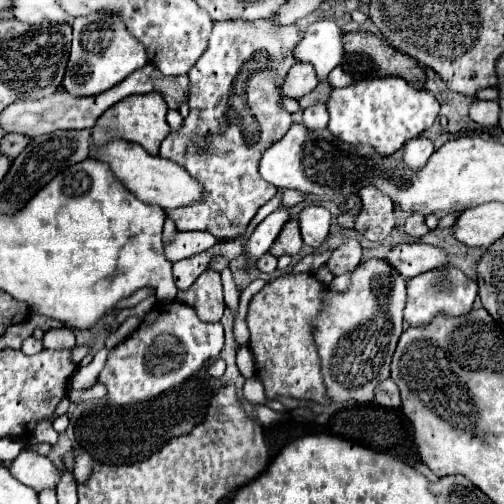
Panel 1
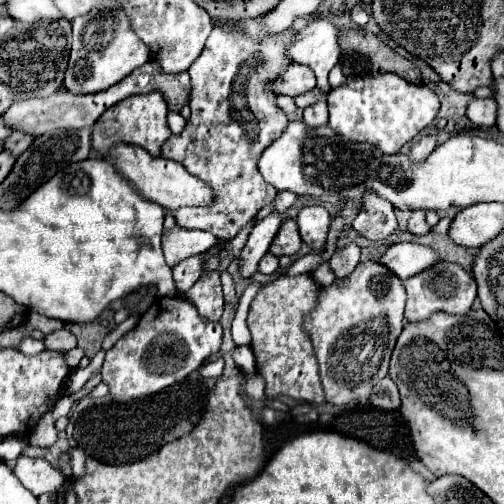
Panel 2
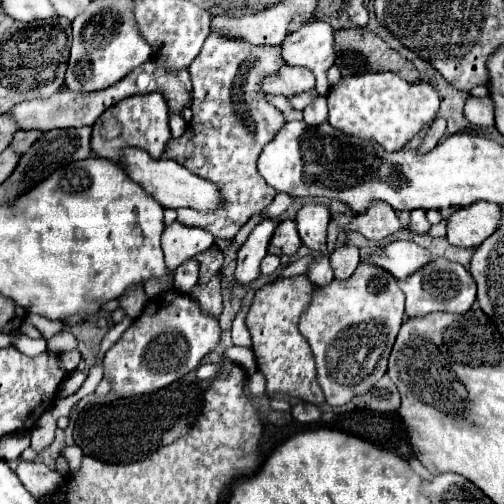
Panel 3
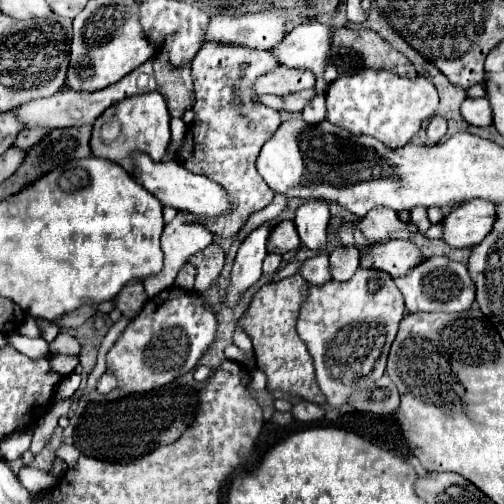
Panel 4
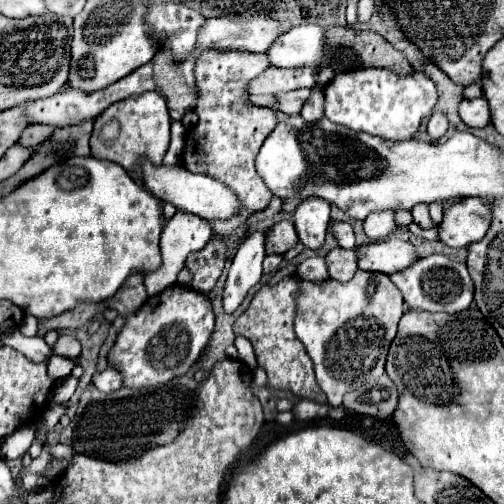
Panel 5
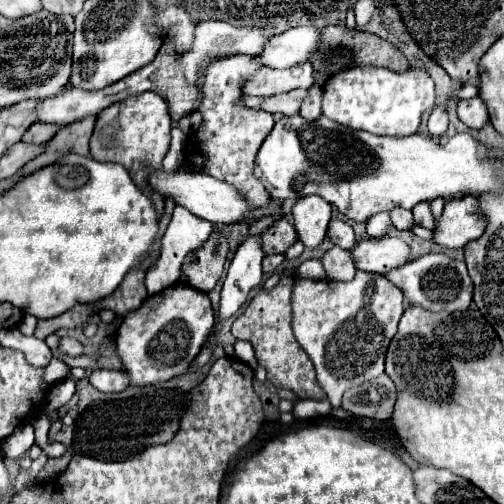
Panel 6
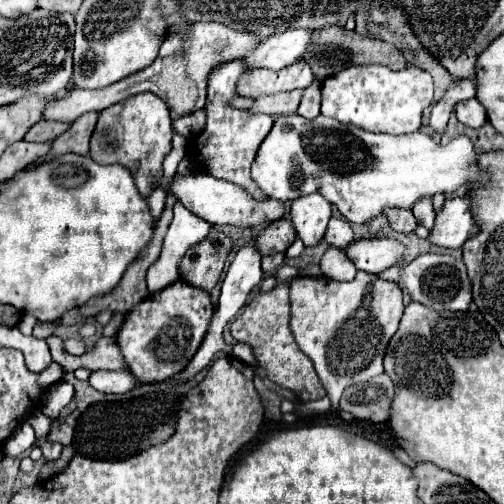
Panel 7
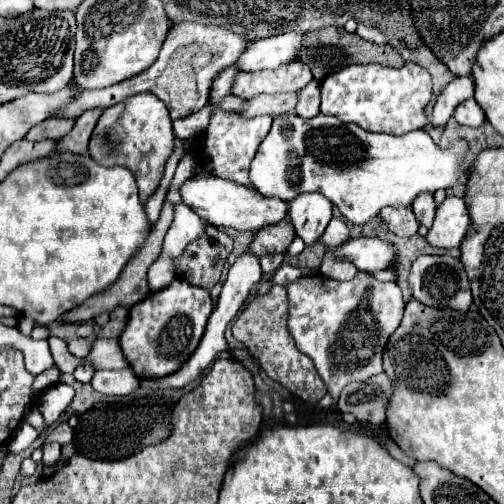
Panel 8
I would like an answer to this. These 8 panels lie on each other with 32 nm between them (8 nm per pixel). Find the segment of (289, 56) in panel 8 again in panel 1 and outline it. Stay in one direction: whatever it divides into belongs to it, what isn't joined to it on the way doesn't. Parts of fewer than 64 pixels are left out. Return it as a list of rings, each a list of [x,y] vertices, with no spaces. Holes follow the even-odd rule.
[[[318,20],[302,34],[300,44],[294,50],[296,60],[310,62],[316,68],[320,80],[324,80],[332,68],[344,58],[344,32],[332,20]]]

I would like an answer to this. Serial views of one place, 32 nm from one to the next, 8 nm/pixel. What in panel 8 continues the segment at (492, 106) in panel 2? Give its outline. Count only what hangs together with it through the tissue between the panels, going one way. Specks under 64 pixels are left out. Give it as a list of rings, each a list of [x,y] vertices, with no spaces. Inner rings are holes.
[[[470,98],[470,100],[466,100],[466,102],[462,102],[462,104],[456,106],[454,118],[456,118],[460,124],[464,124],[464,126],[478,128],[478,126],[484,124],[486,114],[484,114],[484,110],[480,108],[480,104],[478,104],[474,98]]]

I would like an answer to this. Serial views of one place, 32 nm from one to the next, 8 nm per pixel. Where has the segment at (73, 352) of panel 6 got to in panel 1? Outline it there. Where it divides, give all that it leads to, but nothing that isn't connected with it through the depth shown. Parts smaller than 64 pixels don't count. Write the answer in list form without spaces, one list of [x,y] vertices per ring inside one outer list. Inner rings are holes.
[[[56,328],[48,330],[42,338],[44,346],[50,350],[64,350],[64,348],[74,348],[74,332],[70,328]]]

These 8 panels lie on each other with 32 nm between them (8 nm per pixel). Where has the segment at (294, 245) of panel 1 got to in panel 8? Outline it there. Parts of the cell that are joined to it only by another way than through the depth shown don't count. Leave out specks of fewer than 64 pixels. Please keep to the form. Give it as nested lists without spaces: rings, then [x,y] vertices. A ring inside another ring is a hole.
[[[282,220],[278,224],[264,226],[262,230],[258,230],[258,234],[254,236],[250,248],[256,256],[286,252],[288,246],[292,244],[294,236],[296,236],[296,232],[294,232],[292,224],[288,220]]]

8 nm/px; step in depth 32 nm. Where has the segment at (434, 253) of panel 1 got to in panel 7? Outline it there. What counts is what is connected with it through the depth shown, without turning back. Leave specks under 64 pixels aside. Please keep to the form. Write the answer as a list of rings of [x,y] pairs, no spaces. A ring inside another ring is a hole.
[[[364,238],[348,246],[346,254],[352,258],[358,270],[380,274],[404,262],[406,246],[400,240],[392,238]]]

